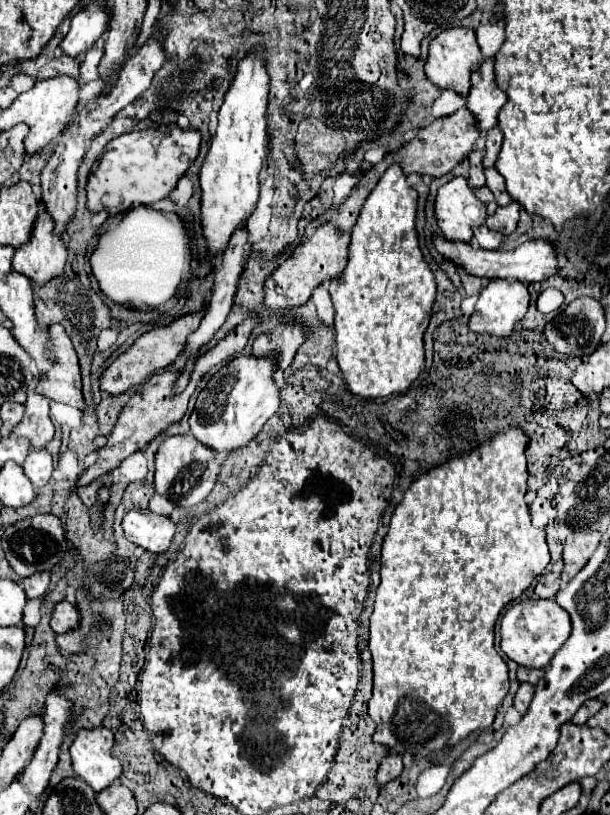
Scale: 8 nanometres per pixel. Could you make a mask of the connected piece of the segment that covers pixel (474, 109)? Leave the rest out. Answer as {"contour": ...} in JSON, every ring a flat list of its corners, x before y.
{"contour":[[494,58,484,60,482,68,472,74,472,88,466,108,474,114,476,128,486,132,498,124,498,112,506,104,506,94,494,84]]}

